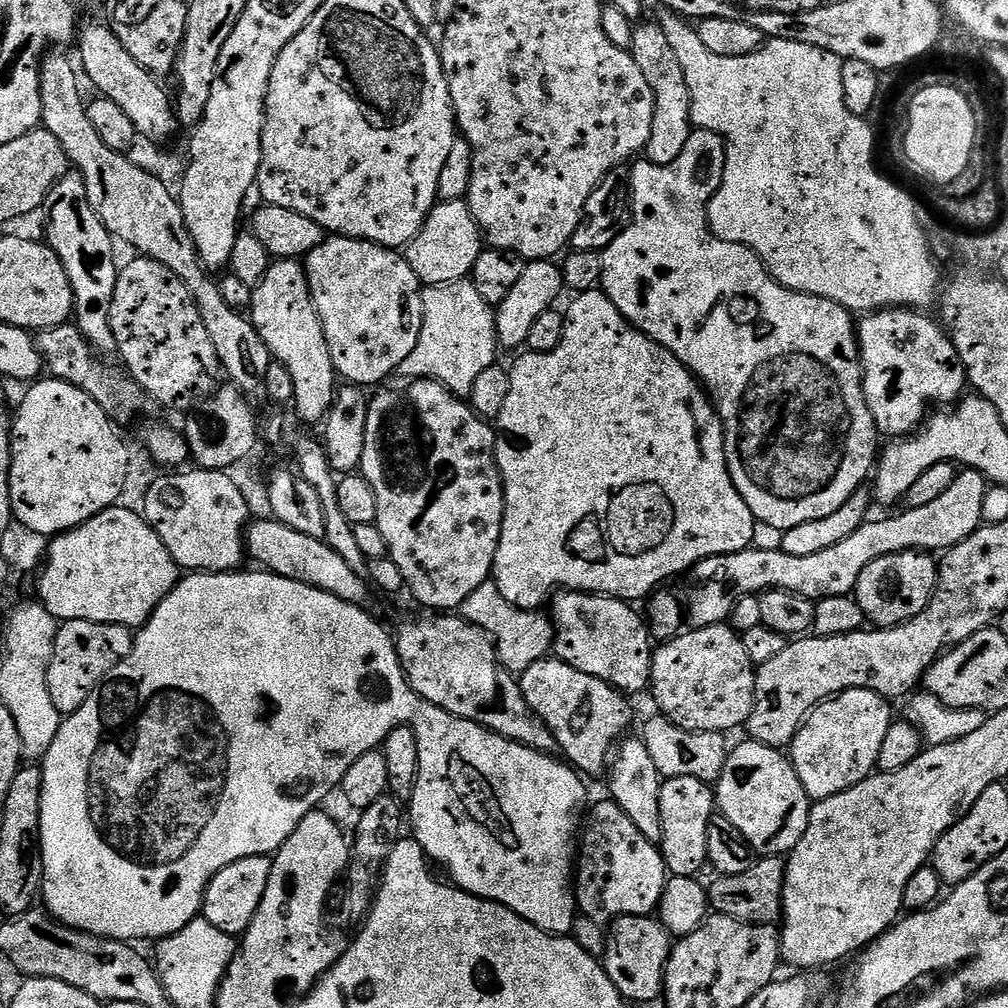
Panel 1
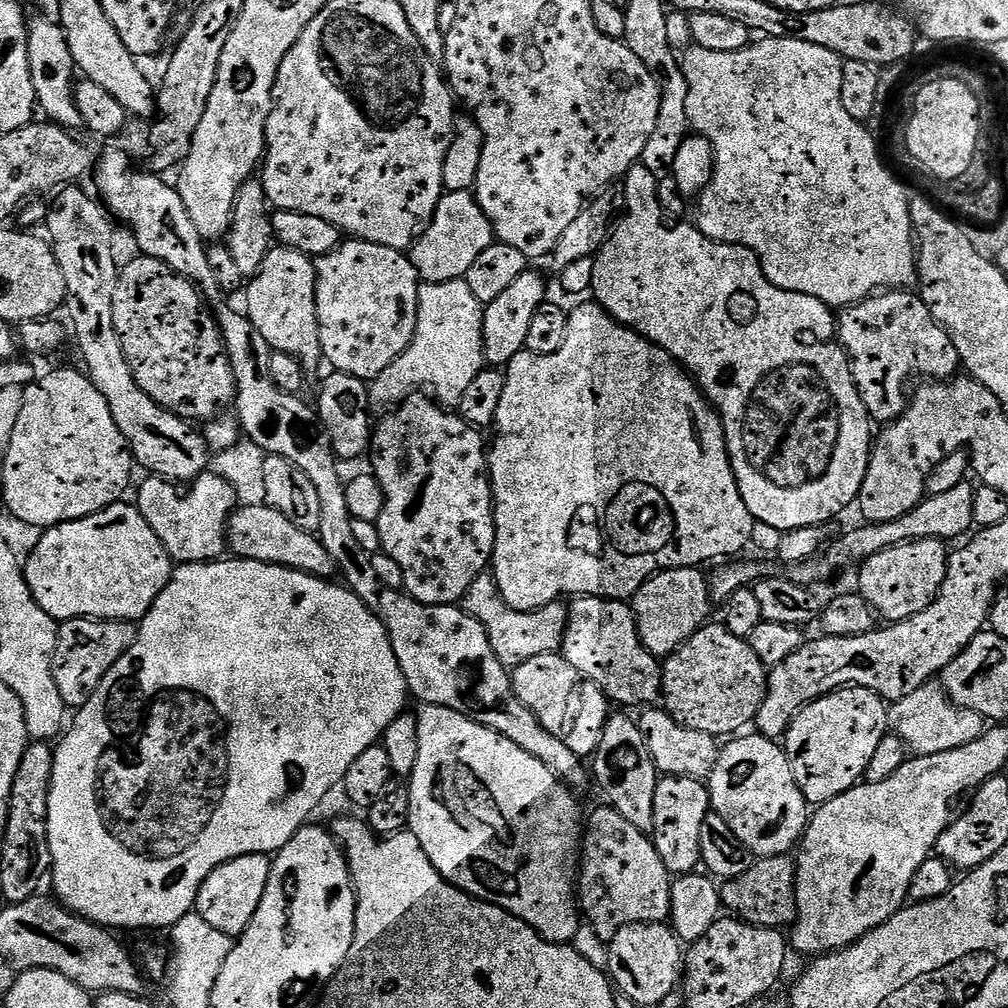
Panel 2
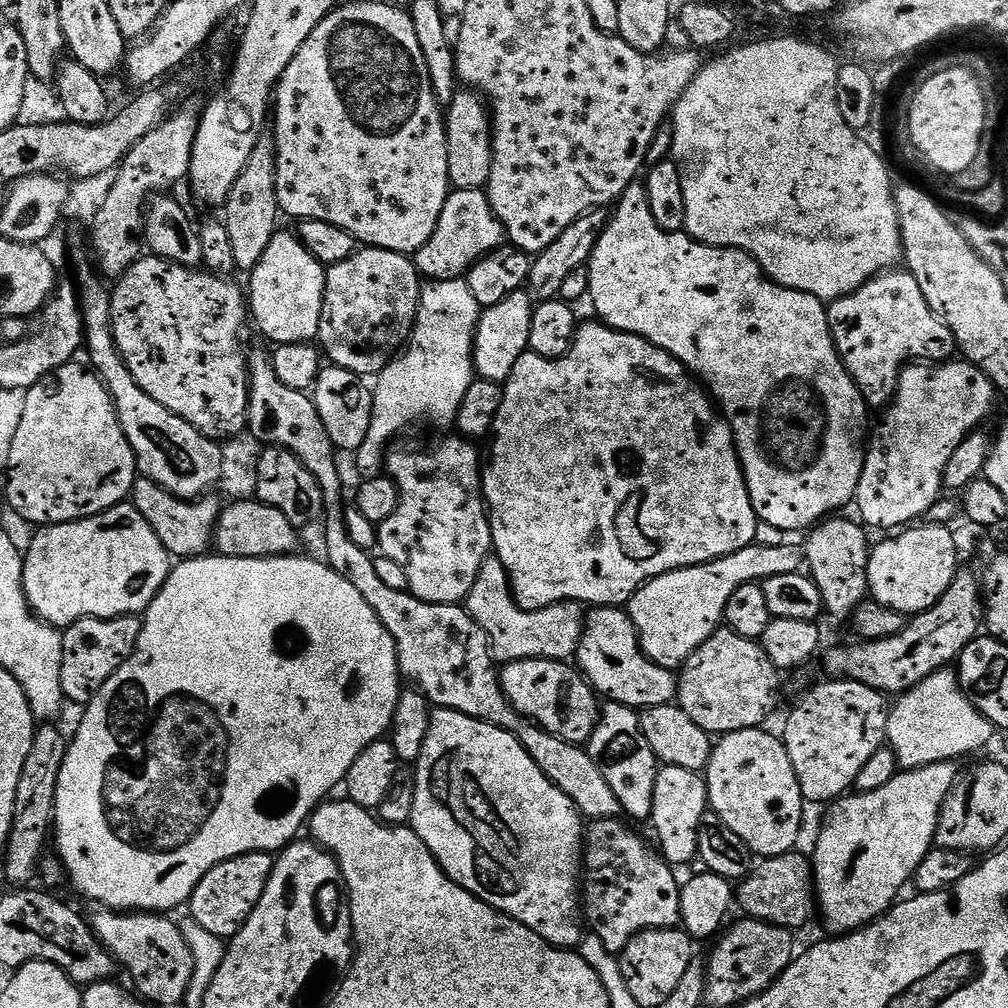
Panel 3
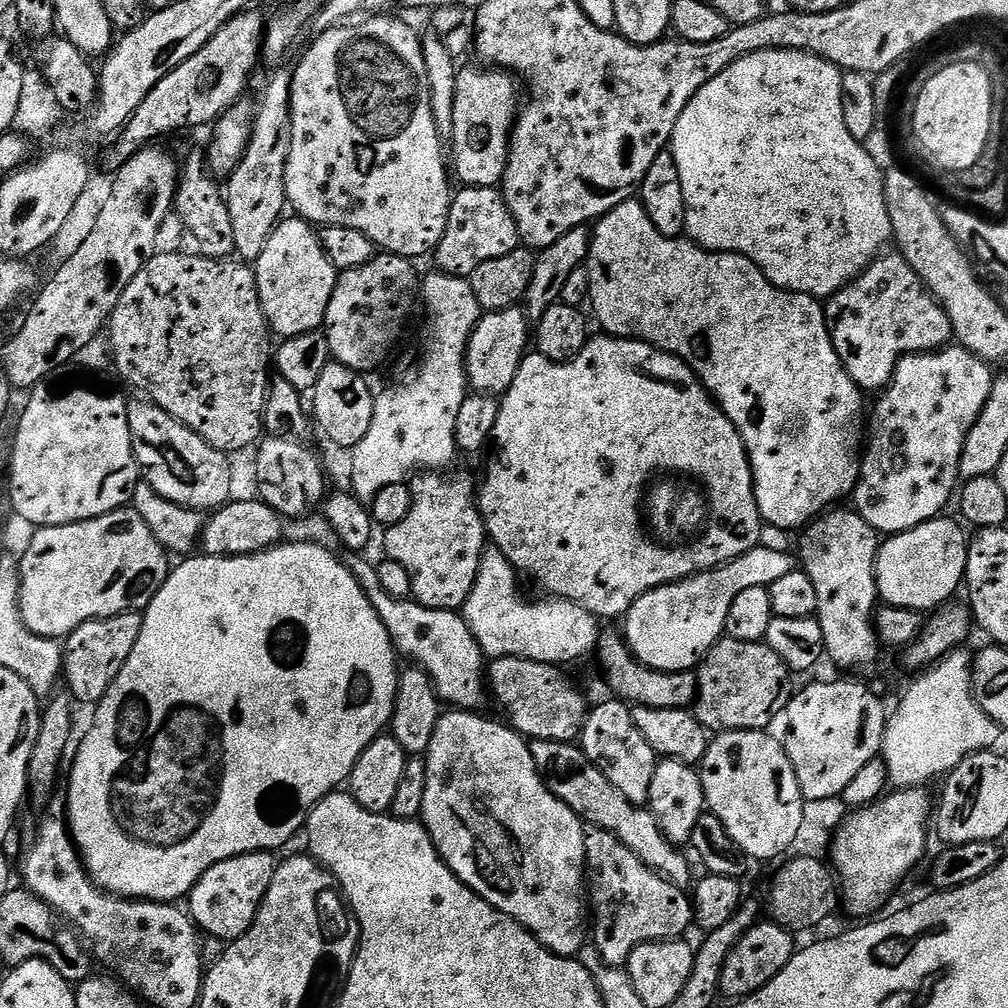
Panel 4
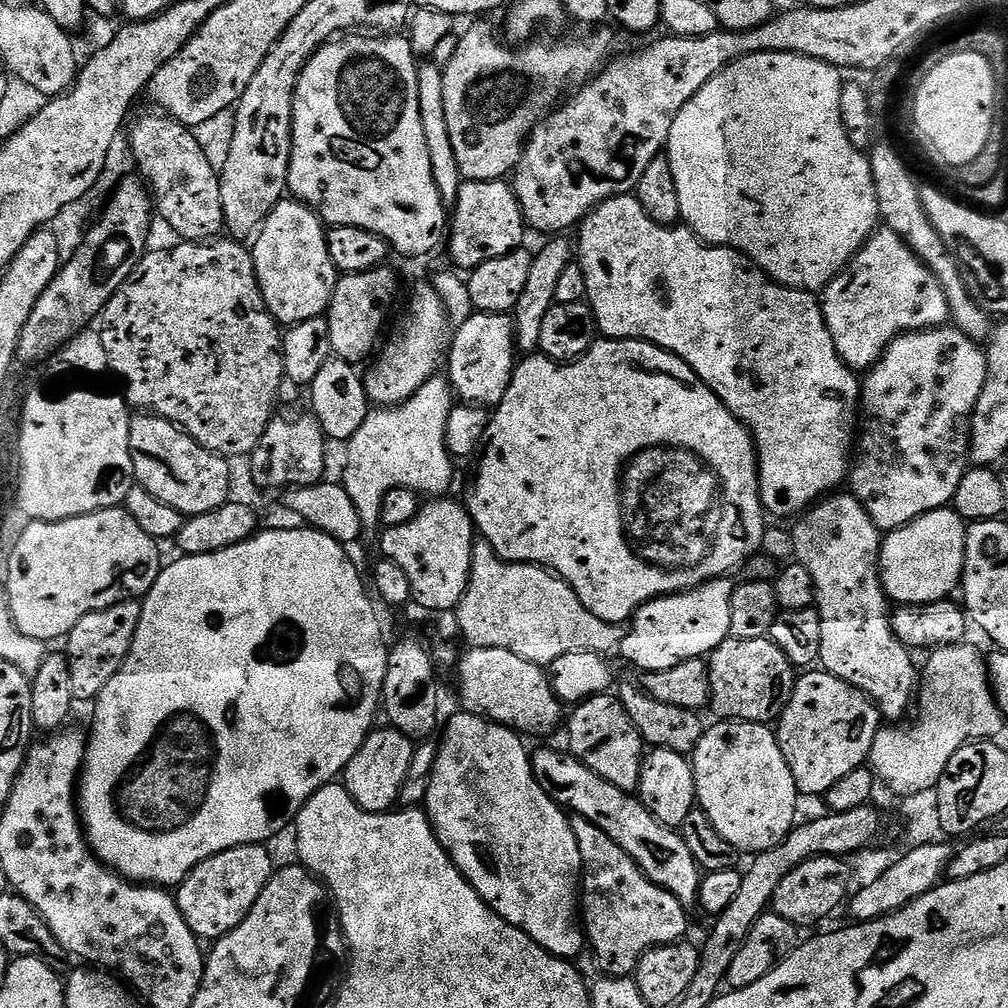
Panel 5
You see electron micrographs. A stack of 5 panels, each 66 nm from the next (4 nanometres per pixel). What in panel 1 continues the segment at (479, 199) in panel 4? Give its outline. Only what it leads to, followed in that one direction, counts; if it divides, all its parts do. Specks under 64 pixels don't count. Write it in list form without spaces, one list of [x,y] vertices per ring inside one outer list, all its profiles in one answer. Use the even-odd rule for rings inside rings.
[[[446,200],[437,203],[422,230],[406,245],[406,259],[421,285],[457,284],[471,277],[474,262],[478,262],[478,254],[485,247],[484,234],[470,206],[464,200]]]

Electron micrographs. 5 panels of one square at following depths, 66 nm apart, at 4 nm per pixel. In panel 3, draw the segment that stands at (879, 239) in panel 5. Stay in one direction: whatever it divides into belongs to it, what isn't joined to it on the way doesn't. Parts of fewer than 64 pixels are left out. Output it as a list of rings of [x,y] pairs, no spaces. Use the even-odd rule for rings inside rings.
[[[906,270],[879,272],[856,292],[827,305],[828,325],[841,362],[858,386],[869,409],[887,409],[896,398],[898,377],[913,362],[943,362],[957,355],[950,326],[926,302],[914,274]]]

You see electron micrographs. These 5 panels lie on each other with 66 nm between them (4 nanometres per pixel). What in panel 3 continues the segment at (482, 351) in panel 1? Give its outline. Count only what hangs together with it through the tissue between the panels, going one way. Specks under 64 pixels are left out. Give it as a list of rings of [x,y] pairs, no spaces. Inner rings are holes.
[[[467,279],[428,280],[421,287],[416,324],[412,328],[406,351],[393,358],[374,377],[371,385],[370,430],[366,434],[366,442],[362,442],[362,446],[354,453],[356,464],[364,474],[381,471],[390,448],[388,440],[406,431],[415,420],[455,425],[462,398],[466,398],[466,390],[470,390],[476,376],[472,355],[481,311],[480,303],[474,294],[470,294]]]

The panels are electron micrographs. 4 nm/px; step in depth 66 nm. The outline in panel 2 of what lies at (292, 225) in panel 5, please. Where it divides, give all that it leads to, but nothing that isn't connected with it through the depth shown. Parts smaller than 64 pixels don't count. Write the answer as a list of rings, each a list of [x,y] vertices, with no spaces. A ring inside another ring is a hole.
[[[273,247],[266,262],[262,262],[260,273],[251,277],[246,288],[247,294],[246,315],[254,322],[254,326],[258,326],[258,334],[266,338],[273,353],[290,354],[308,370],[322,364],[313,257],[293,248]]]

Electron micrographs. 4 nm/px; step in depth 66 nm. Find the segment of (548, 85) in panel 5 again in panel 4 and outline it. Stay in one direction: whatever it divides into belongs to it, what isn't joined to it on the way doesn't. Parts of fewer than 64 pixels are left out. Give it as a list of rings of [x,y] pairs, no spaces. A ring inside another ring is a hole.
[[[495,66],[461,67],[454,86],[454,124],[450,143],[450,168],[469,188],[496,188],[508,161],[508,137],[516,122],[522,99],[516,93],[517,77]]]

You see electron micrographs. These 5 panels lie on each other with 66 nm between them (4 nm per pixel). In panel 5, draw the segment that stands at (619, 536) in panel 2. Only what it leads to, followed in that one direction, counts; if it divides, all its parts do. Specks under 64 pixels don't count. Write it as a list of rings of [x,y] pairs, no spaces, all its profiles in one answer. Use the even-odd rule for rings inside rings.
[[[607,338],[597,339],[592,345],[592,349],[586,355],[580,356],[571,362],[557,363],[555,360],[548,359],[543,354],[528,354],[517,363],[512,369],[512,377],[510,378],[510,386],[506,390],[506,394],[502,398],[500,404],[495,405],[494,411],[491,413],[488,425],[486,426],[486,434],[482,434],[482,442],[480,443],[480,451],[475,457],[476,473],[472,476],[472,485],[468,488],[468,500],[466,499],[466,507],[468,513],[472,516],[473,525],[483,539],[487,540],[488,545],[496,551],[497,556],[501,560],[515,562],[517,564],[538,564],[549,570],[564,580],[572,589],[574,594],[578,594],[578,598],[582,602],[582,606],[586,606],[586,610],[590,610],[590,614],[594,614],[598,618],[602,618],[611,624],[621,626],[627,625],[635,616],[636,612],[645,602],[653,600],[659,596],[669,596],[675,592],[685,592],[689,587],[697,588],[699,584],[704,584],[708,579],[724,578],[735,568],[743,569],[753,556],[761,551],[764,542],[764,533],[766,531],[766,513],[761,502],[760,496],[760,475],[757,466],[756,444],[753,442],[748,428],[728,407],[726,407],[715,394],[698,378],[698,374],[694,374],[694,370],[682,358],[678,358],[672,352],[667,352],[665,348],[659,348],[656,344],[647,344],[644,340],[610,340]],[[632,456],[632,457],[631,457]],[[629,459],[629,460],[628,460]],[[628,460],[628,461],[627,461]],[[625,463],[625,464],[624,464]],[[683,576],[699,576],[689,582],[685,581]]]

